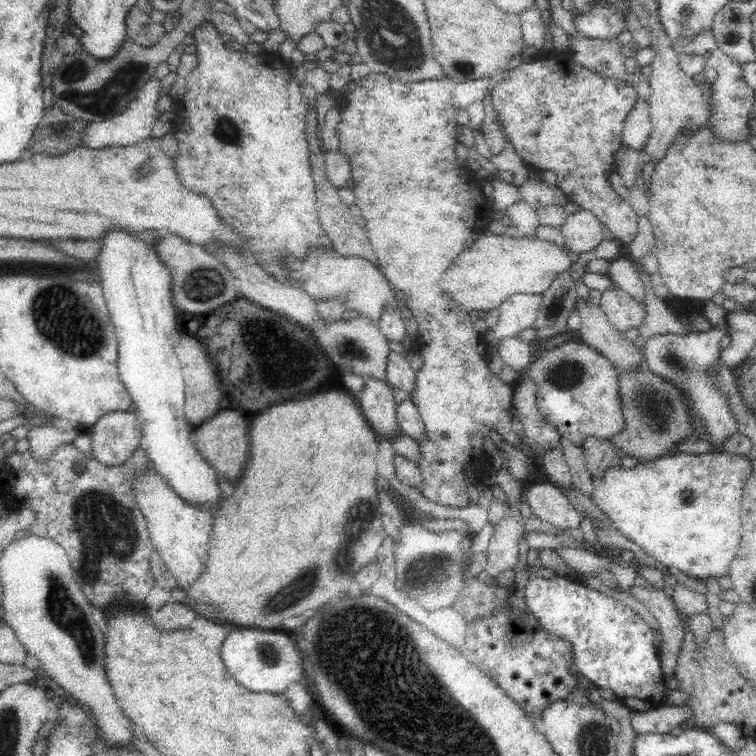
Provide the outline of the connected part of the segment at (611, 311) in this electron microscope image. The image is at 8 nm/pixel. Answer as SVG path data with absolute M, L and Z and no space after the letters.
M616 284L614 287L603 289L600 304L610 325L621 334L631 328L638 329L647 316L644 305L632 299Z

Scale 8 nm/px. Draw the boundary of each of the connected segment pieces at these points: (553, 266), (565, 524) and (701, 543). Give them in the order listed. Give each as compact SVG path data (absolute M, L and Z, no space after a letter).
M485 231L478 236L476 242L472 244L472 248L466 248L464 252L460 252L460 256L456 256L456 264L452 264L452 280L456 280L456 288L443 290L456 303L463 308L465 307L468 312L472 312L473 309L477 311L498 309L508 296L520 293L543 294L546 292L552 282L556 280L556 276L571 270L573 263L569 253L568 249L562 249L550 241L522 236L514 238Z
M531 484L529 488L524 488L523 498L538 519L560 528L563 532L568 528L579 528L582 516L556 484Z
M712 451L696 455L676 452L658 460L638 463L633 468L608 468L602 477L592 477L594 492L590 498L612 520L612 526L663 566L676 568L697 580L713 576L725 581L742 539L740 502L743 486L750 476L750 454Z

